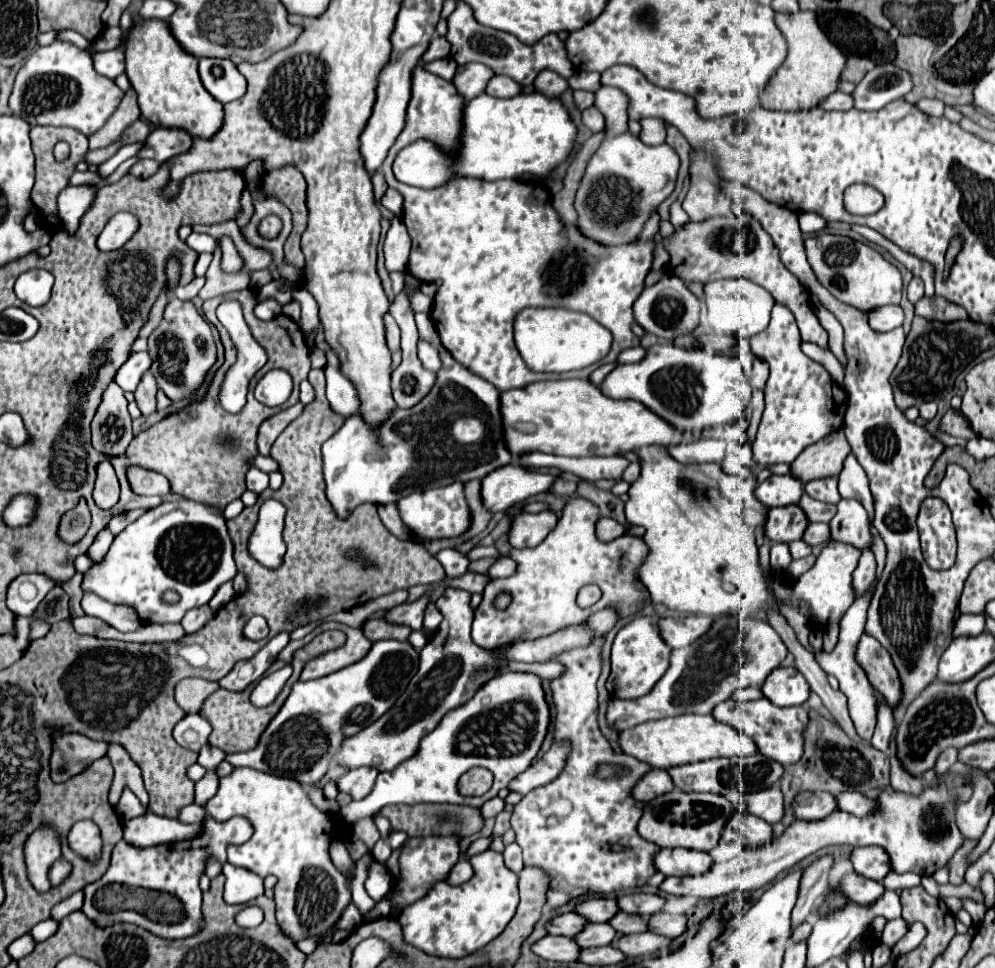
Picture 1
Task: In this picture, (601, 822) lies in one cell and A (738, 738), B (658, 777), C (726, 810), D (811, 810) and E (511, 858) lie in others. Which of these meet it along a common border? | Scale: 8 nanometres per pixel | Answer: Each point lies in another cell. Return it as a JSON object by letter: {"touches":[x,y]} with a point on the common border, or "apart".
{"A":{"touches":[639,759]},"B":{"touches":[637,783]},"C":{"touches":[642,836]},"D":"apart","E":{"touches":[521,851]}}

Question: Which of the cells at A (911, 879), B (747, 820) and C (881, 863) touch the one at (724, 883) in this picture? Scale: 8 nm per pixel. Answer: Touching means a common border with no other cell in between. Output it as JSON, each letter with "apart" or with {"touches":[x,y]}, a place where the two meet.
{"A":{"touches":[906,872]},"B":{"touches":[764,845]},"C":{"touches":[883,848]}}

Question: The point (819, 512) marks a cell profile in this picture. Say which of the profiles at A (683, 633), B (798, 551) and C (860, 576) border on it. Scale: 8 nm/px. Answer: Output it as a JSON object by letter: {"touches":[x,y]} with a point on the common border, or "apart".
{"A":"apart","B":"apart","C":"apart"}

